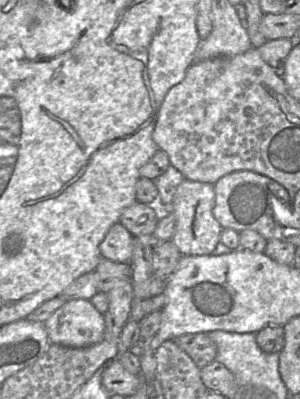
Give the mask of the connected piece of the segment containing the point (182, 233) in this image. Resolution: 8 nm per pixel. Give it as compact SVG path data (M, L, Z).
M186 180L176 188L169 210L175 215L176 226L172 242L182 256L211 255L220 241L221 225L213 215L215 205L214 184Z

